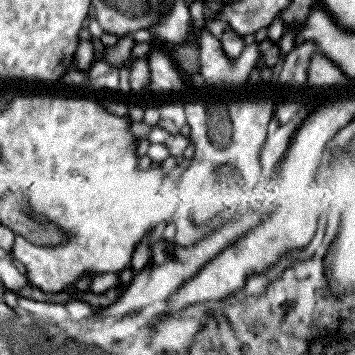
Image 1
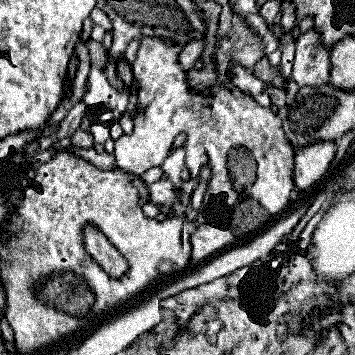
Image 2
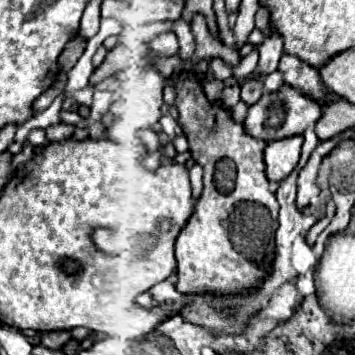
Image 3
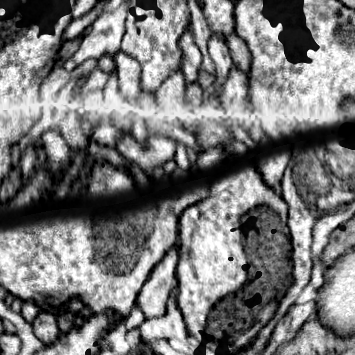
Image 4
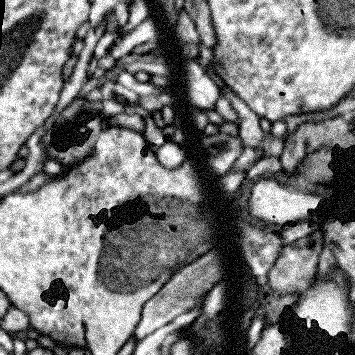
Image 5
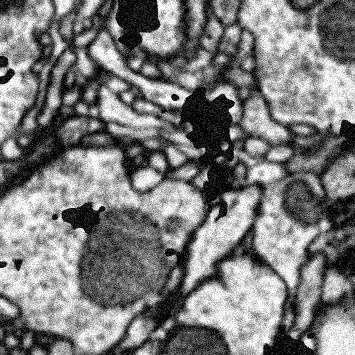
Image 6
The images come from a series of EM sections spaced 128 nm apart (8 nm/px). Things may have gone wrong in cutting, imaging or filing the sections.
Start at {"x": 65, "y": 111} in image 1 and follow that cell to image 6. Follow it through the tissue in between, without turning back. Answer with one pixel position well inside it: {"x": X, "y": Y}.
{"x": 28, "y": 249}

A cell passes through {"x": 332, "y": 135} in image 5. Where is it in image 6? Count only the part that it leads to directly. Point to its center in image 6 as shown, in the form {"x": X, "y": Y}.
{"x": 352, "y": 172}

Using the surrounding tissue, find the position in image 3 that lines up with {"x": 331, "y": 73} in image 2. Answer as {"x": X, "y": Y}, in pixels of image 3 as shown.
{"x": 318, "y": 65}

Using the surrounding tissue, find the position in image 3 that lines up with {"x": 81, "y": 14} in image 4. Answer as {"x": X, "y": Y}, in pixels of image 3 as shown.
{"x": 84, "y": 14}

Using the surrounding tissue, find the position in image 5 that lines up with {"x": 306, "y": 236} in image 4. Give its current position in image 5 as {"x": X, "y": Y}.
{"x": 259, "y": 250}

